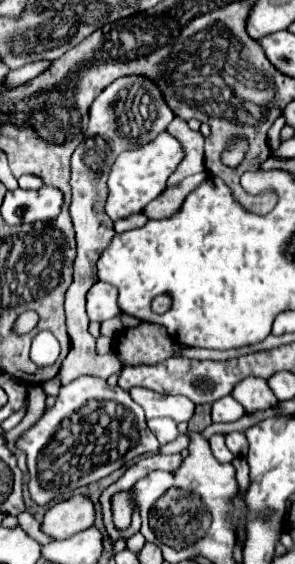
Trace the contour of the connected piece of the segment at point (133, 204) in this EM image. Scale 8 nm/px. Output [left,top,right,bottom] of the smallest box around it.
[104,130,184,222]

